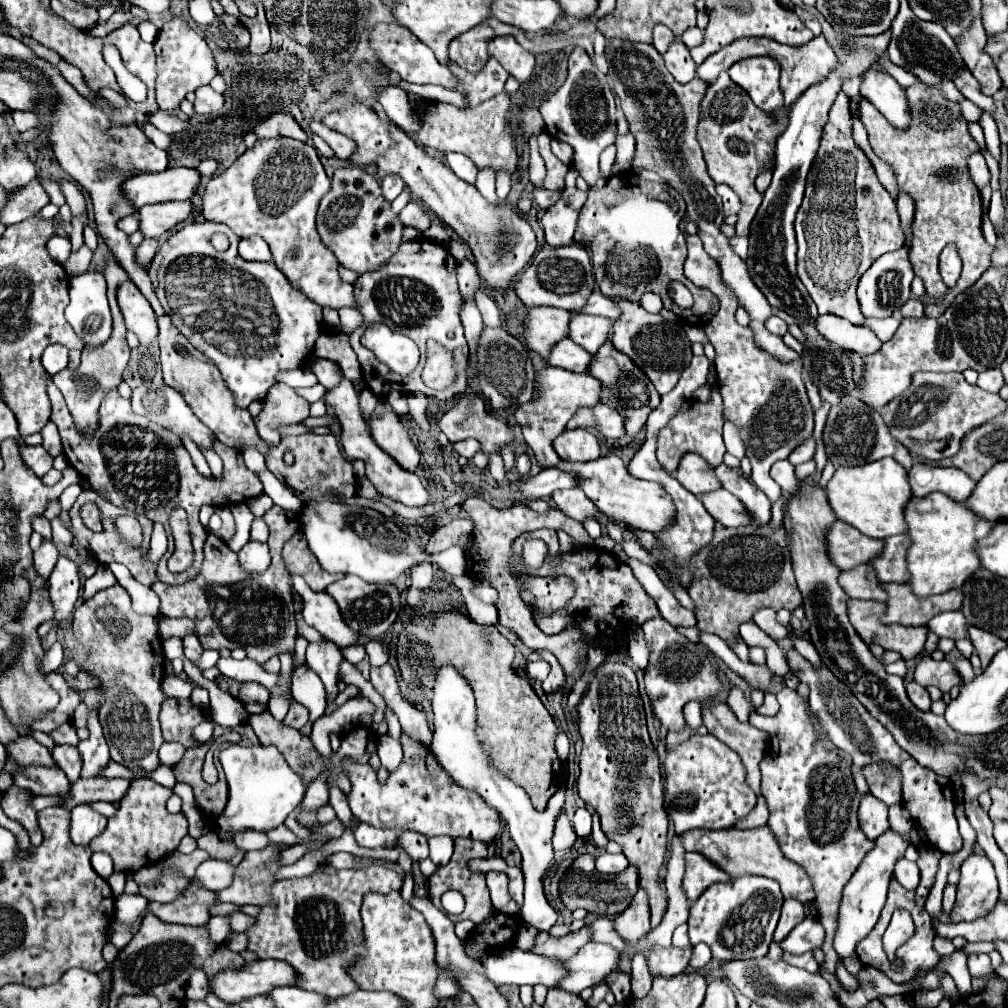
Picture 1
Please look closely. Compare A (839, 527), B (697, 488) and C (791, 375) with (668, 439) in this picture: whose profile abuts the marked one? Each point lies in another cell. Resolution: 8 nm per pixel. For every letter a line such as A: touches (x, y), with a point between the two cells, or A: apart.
A: apart
B: touches (694, 453)
C: touches (722, 402)

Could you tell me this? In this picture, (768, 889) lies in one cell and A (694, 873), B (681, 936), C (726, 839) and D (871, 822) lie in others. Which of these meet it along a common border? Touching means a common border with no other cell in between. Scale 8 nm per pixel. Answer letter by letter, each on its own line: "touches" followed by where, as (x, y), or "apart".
A: touches (709, 886)
B: touches (688, 935)
C: touches (764, 877)
D: apart

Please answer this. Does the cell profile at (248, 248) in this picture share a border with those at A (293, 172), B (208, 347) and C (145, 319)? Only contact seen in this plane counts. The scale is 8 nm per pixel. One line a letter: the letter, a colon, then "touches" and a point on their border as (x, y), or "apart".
A: touches (264, 240)
B: touches (246, 259)
C: apart

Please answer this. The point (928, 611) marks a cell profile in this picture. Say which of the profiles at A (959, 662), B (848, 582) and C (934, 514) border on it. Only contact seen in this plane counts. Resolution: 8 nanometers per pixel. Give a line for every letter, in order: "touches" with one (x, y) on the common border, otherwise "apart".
A: apart
B: touches (886, 592)
C: touches (930, 595)

